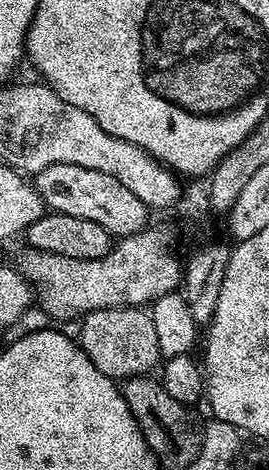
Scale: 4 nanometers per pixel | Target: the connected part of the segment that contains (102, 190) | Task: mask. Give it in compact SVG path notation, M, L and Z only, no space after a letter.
M59 163L36 173L31 182L45 200L46 210L99 223L99 227L117 239L130 237L146 228L148 221L145 220L151 216L151 210L143 203L143 199L127 191L119 179L111 179L111 175L103 175L103 171L95 171L91 167Z

